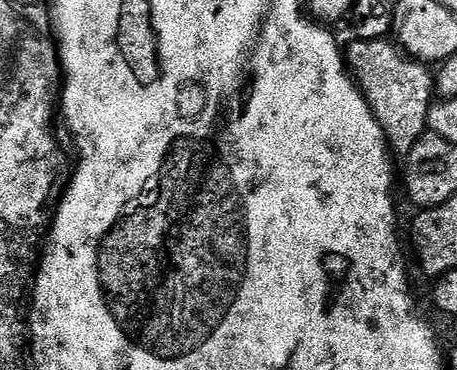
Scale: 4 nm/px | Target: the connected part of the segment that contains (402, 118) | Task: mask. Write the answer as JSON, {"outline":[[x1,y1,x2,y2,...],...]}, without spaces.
{"outline":[[354,38,350,47,344,48,343,54,348,70,351,72,361,95,373,110,373,116,385,131,385,139,389,142,389,150,394,156,404,157,415,149,415,141,419,141,427,133,429,125,429,108,435,99,435,75,420,59,412,58,401,50,396,42,389,39]]}

